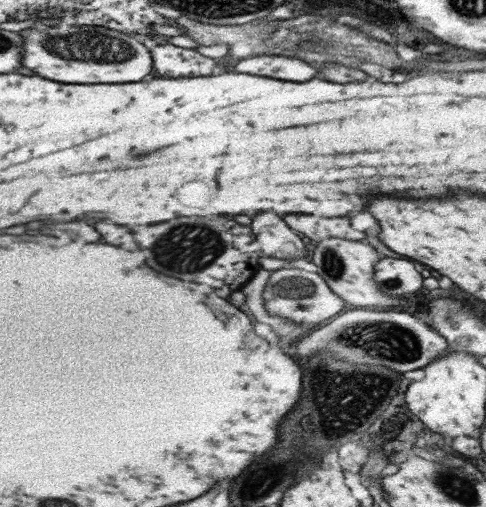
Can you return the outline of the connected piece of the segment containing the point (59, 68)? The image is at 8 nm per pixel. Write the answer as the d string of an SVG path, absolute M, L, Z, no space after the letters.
M33 26L19 32L23 42L22 66L63 84L123 84L154 75L152 54L133 35L100 26Z

